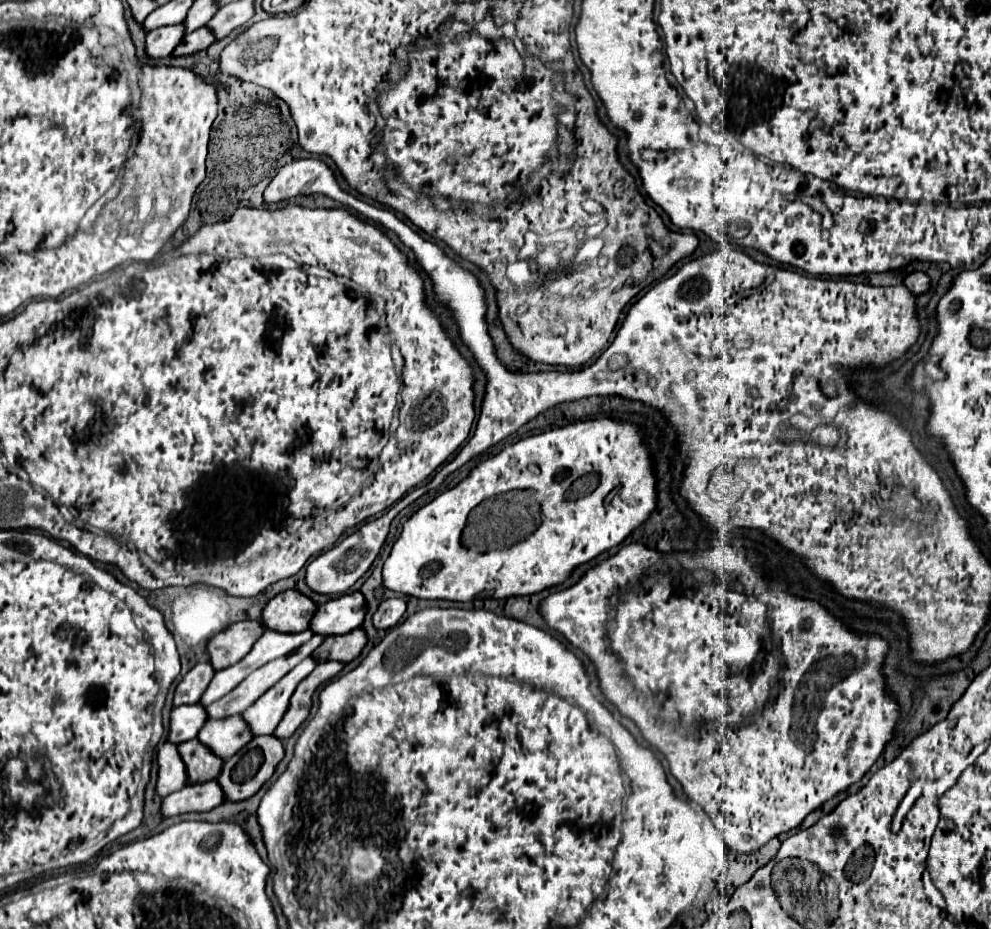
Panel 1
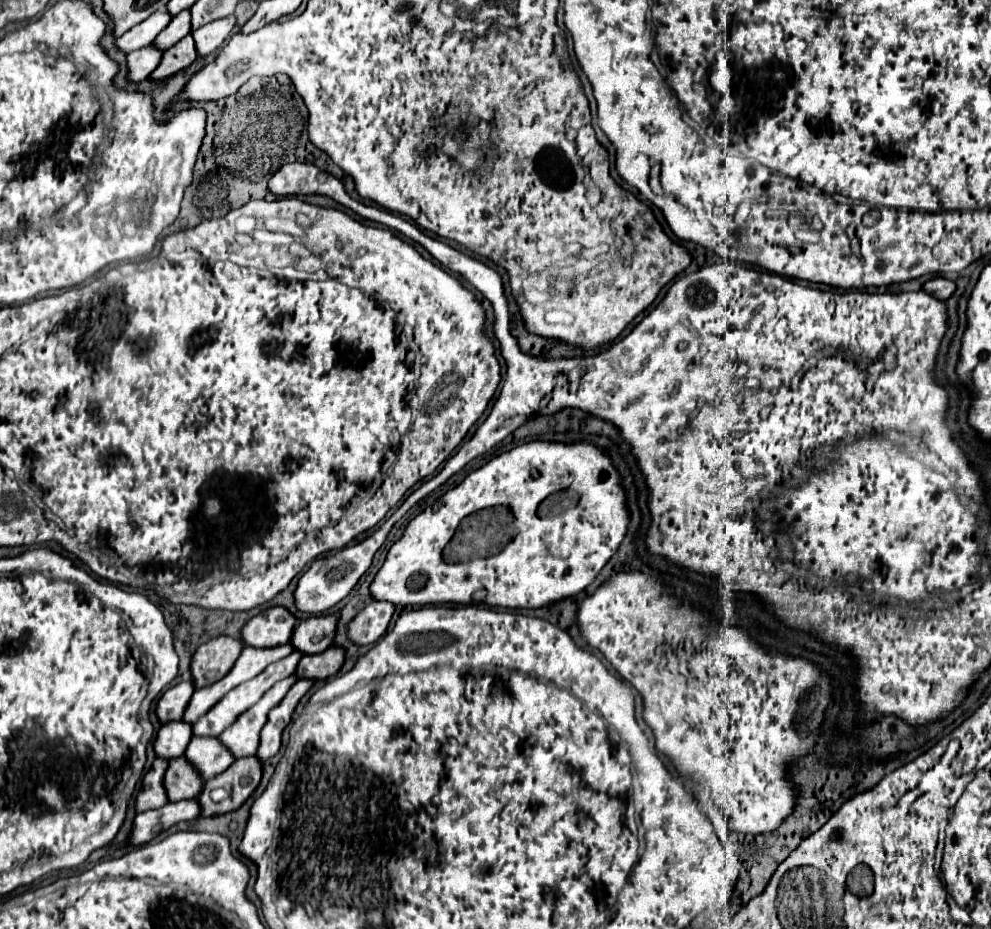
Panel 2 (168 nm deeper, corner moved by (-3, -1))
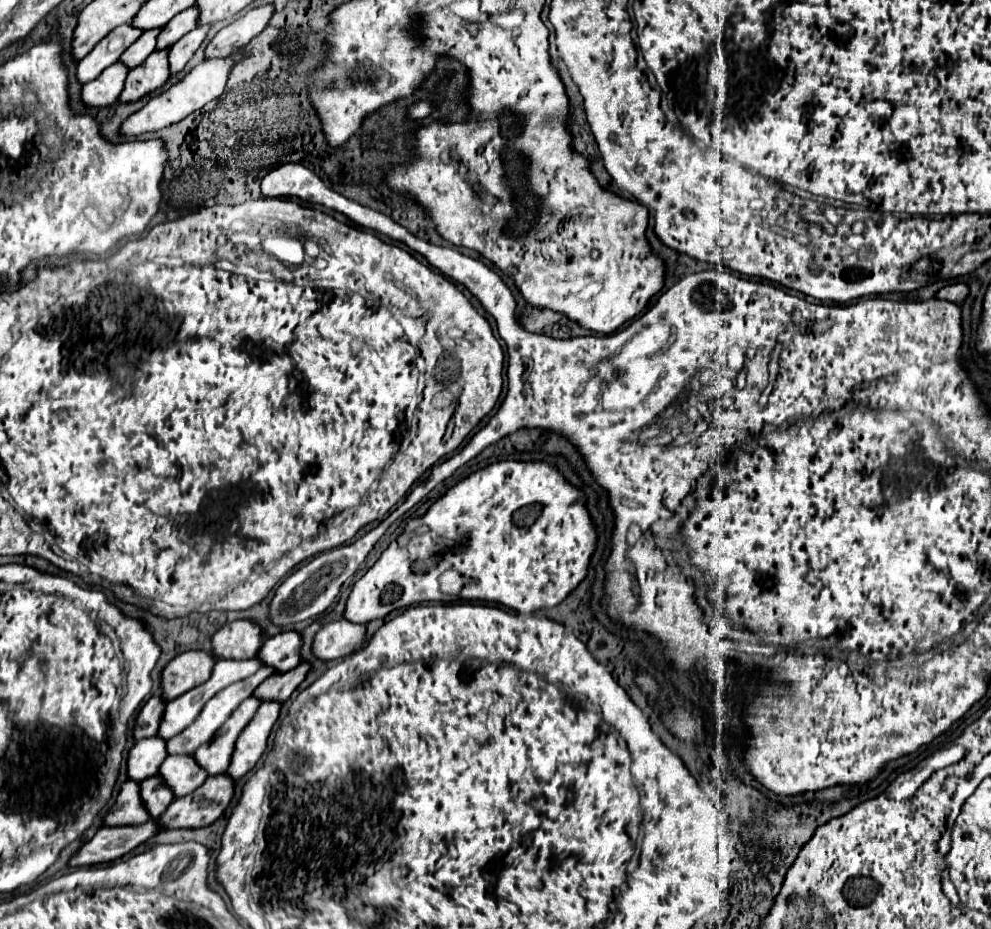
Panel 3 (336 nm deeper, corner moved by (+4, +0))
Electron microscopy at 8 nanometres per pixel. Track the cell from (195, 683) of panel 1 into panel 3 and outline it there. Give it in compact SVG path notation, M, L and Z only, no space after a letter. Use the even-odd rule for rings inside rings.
M153 695L139 711L137 717L137 727L133 731L135 739L143 739L143 737L153 737L157 735L157 729L161 725L161 713L165 711L167 701L161 695Z

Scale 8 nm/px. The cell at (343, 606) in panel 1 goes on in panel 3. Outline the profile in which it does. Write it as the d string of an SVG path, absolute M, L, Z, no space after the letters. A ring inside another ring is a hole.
M281 631L275 637L269 637L257 657L265 663L271 665L275 671L289 671L301 663L301 633L297 631Z

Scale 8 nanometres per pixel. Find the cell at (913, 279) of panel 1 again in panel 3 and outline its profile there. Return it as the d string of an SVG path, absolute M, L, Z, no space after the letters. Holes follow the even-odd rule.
M953 283L953 285L945 285L943 289L937 291L939 299L945 301L953 301L953 303L961 303L969 293L969 287L965 283Z

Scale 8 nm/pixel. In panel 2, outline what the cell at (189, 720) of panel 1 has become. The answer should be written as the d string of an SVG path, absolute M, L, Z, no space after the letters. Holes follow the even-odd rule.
M168 722L164 724L154 740L154 752L158 758L174 760L180 758L192 738L192 728L186 722Z

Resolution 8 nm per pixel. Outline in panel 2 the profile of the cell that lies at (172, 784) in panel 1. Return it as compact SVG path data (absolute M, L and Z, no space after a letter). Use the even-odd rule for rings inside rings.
M160 758L154 760L152 768L146 772L146 776L142 780L140 794L136 796L136 804L134 804L136 812L146 812L146 810L168 804L168 798L164 794L164 784L162 784L166 768L168 768L168 762L160 762Z

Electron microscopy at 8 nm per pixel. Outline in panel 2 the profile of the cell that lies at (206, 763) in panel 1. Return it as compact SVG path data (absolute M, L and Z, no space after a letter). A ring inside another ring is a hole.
M176 758L176 762L170 762L164 772L164 788L170 802L196 798L202 790L202 778L192 772L192 766L188 766L184 758Z

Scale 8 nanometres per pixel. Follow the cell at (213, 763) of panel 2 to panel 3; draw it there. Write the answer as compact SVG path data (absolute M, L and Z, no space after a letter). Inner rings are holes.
M187 753L169 755L163 761L159 773L165 779L165 783L173 789L175 797L193 793L209 777L205 773L205 769L201 769L201 765L197 765L195 757L187 755Z

